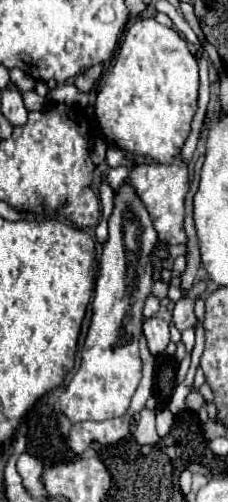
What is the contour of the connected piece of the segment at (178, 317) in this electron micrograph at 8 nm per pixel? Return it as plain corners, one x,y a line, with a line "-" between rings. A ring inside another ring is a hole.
179,299
177,305
175,305
175,311
173,311
173,323
179,331
187,329
187,327
193,327
197,323
197,317
195,317
195,299

